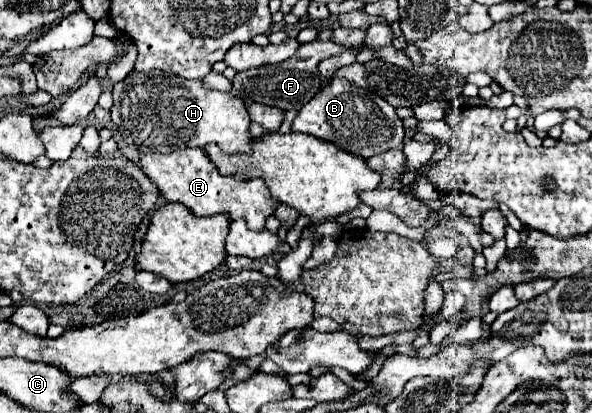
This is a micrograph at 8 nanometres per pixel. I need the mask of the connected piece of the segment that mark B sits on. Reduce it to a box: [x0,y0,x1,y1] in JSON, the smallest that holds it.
[293,78,405,160]

